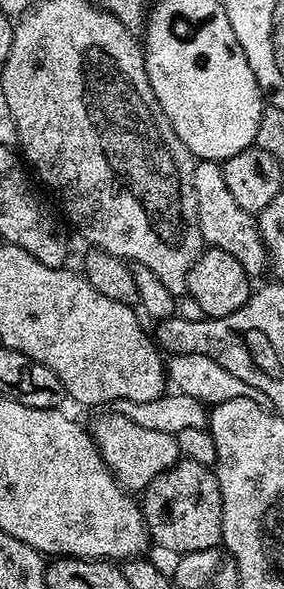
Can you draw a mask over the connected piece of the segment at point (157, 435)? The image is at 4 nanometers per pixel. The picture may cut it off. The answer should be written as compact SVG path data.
M118 411L100 413L103 414L89 425L89 432L95 440L101 459L105 459L111 474L119 480L124 489L128 491L147 489L149 483L157 479L157 475L169 471L169 467L173 467L181 459L174 433L149 431L149 427L141 427L138 423L133 423L133 419Z

